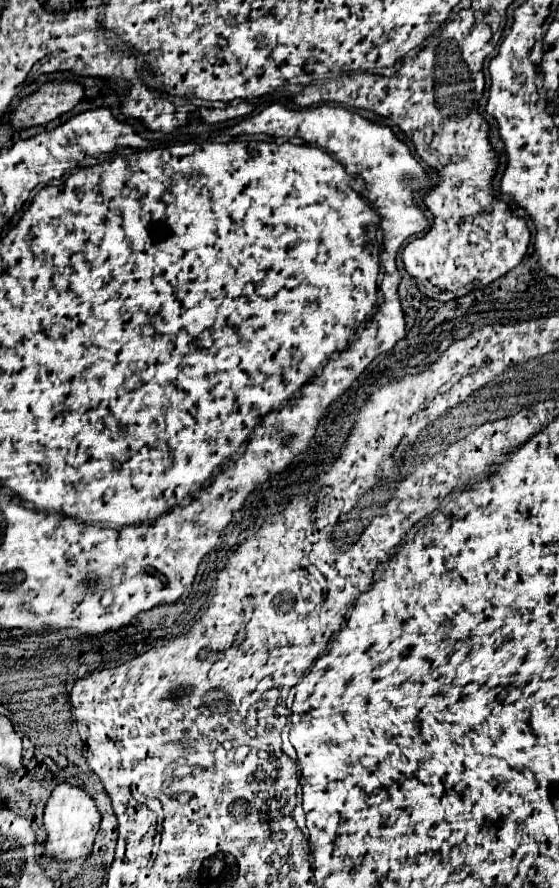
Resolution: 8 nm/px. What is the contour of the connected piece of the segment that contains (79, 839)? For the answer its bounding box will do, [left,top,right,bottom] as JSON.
[45,783,101,861]

